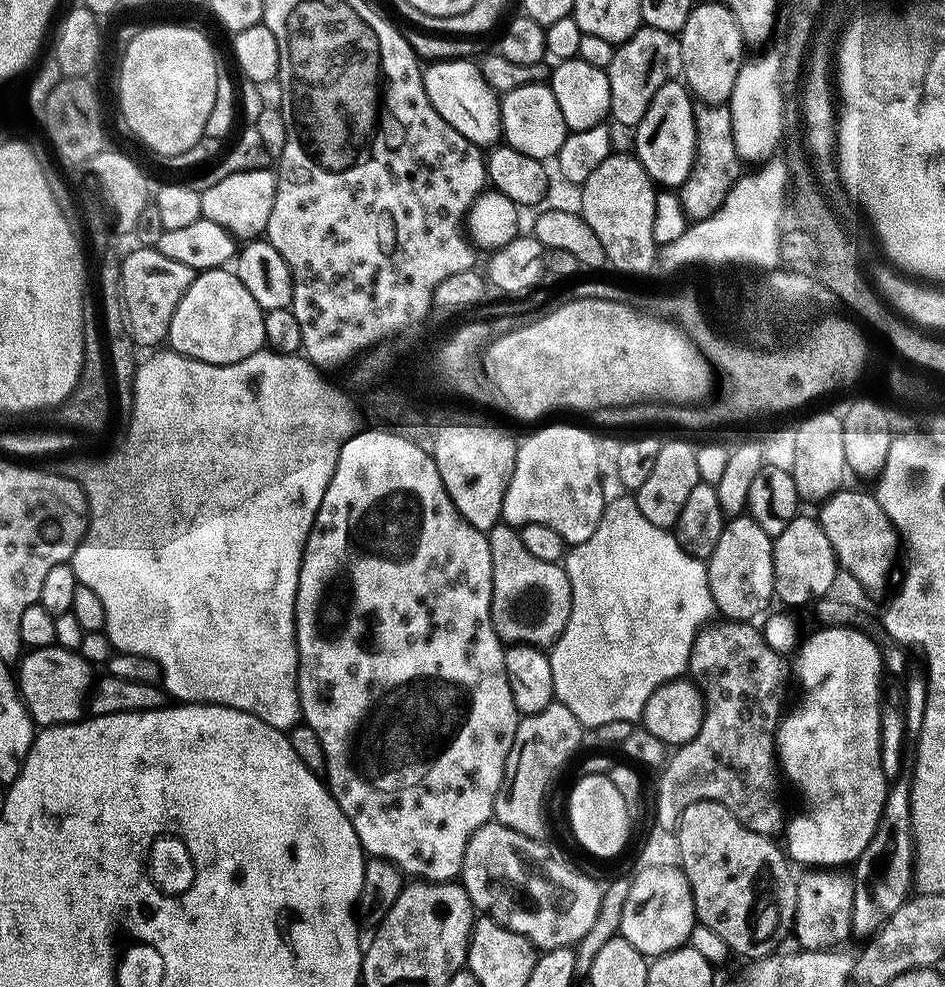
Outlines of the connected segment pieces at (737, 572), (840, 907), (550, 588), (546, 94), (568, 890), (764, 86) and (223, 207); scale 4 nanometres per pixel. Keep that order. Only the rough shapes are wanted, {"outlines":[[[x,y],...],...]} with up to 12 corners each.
{"outlines":[[[741,514],[707,557],[715,611],[732,622],[773,603],[774,540]],[[807,869],[796,888],[796,936],[807,951],[851,937],[856,884]],[[486,533],[492,625],[505,645],[556,643],[572,609],[568,573]],[[547,83],[503,93],[503,143],[556,157],[570,131]],[[505,824],[466,842],[472,907],[537,949],[576,946],[602,888]],[[779,51],[741,67],[727,102],[741,161],[784,136]],[[277,173],[230,174],[200,193],[202,217],[240,242],[267,233]]]}

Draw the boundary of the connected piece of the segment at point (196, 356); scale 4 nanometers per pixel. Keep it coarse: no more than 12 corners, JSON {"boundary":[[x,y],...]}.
{"boundary":[[209,268],[166,344],[198,362],[265,347],[264,309],[235,271]]}

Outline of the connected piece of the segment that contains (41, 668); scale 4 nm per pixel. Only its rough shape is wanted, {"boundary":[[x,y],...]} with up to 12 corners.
{"boundary":[[34,648],[18,687],[33,724],[85,719],[94,668],[79,651]]}

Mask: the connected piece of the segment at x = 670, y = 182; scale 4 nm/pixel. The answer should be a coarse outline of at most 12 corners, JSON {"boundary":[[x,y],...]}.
{"boundary":[[679,79],[654,94],[634,155],[679,189],[696,156],[694,100]]}

